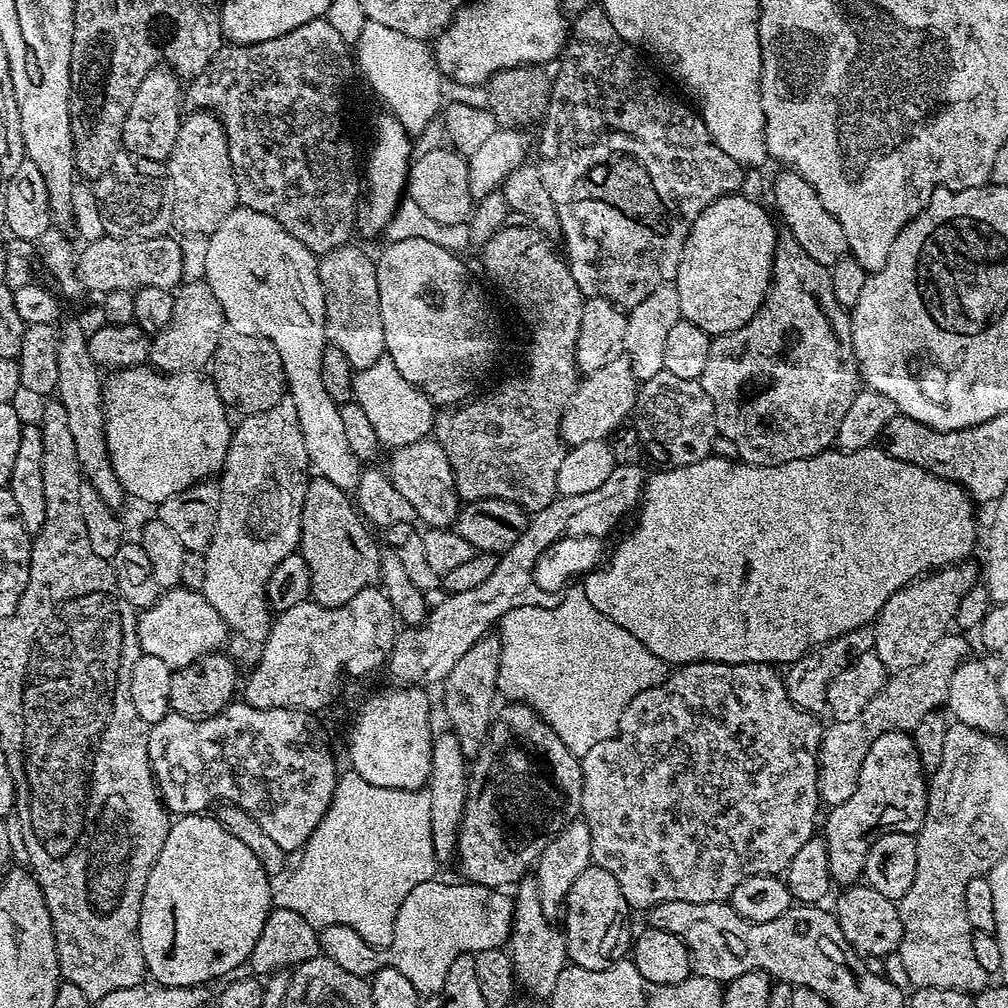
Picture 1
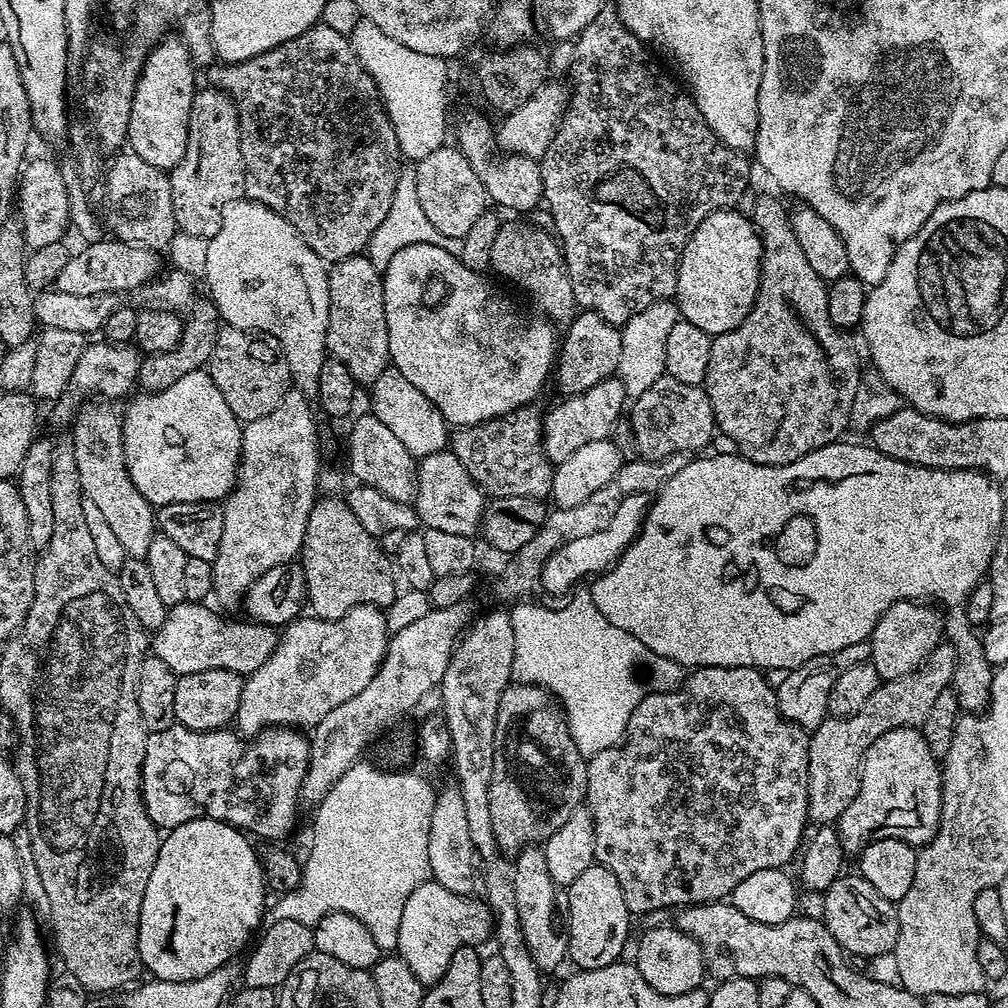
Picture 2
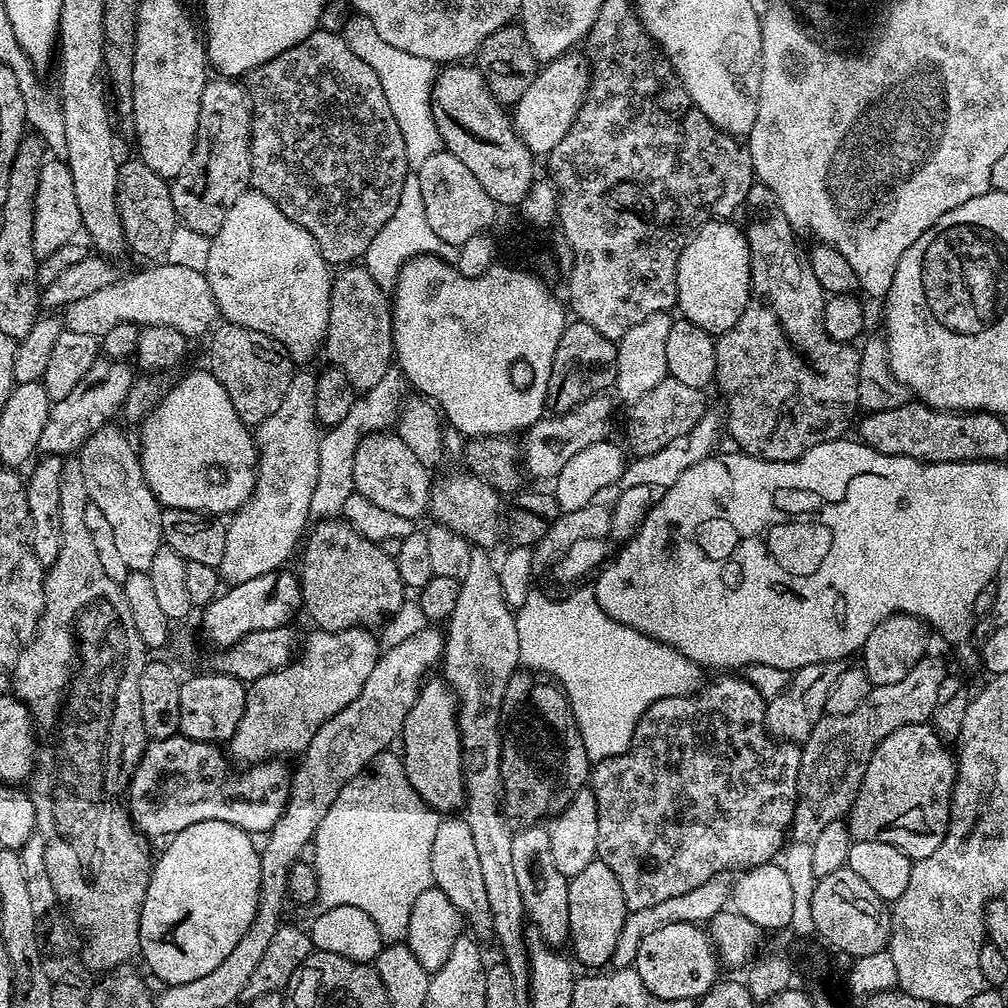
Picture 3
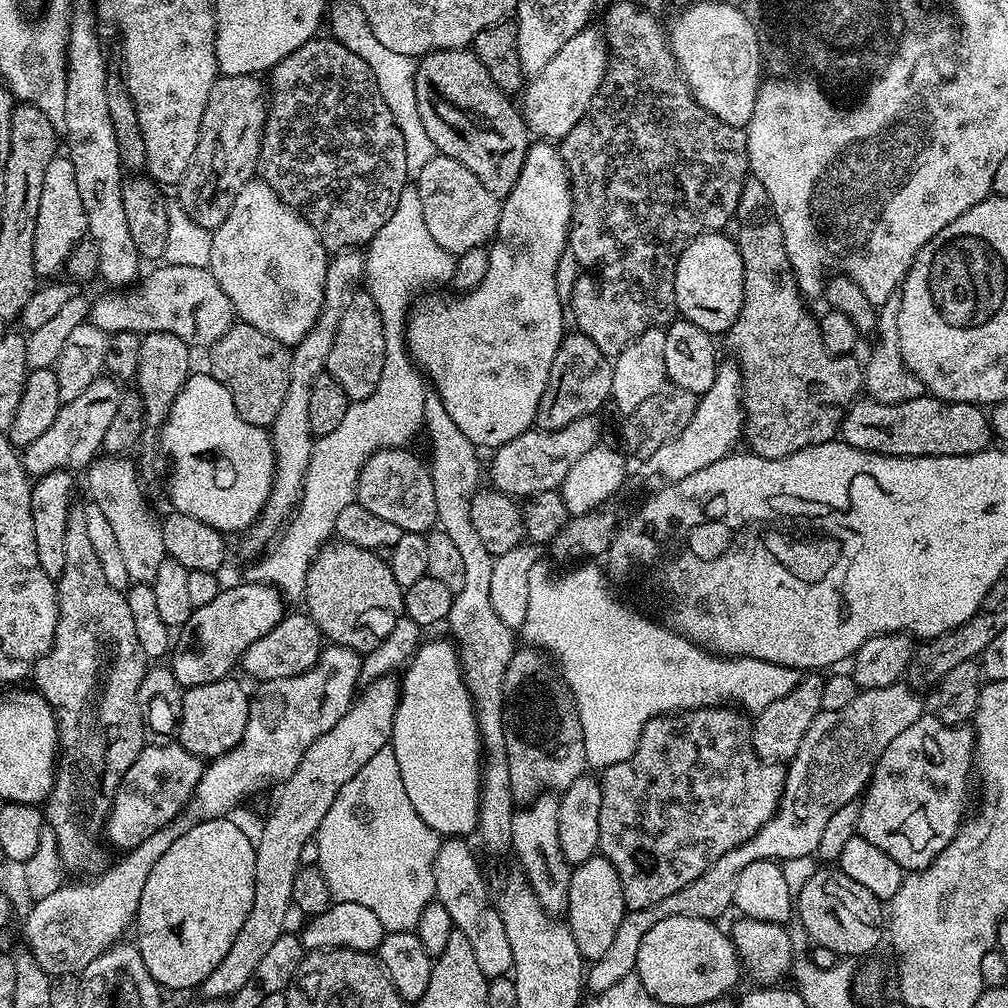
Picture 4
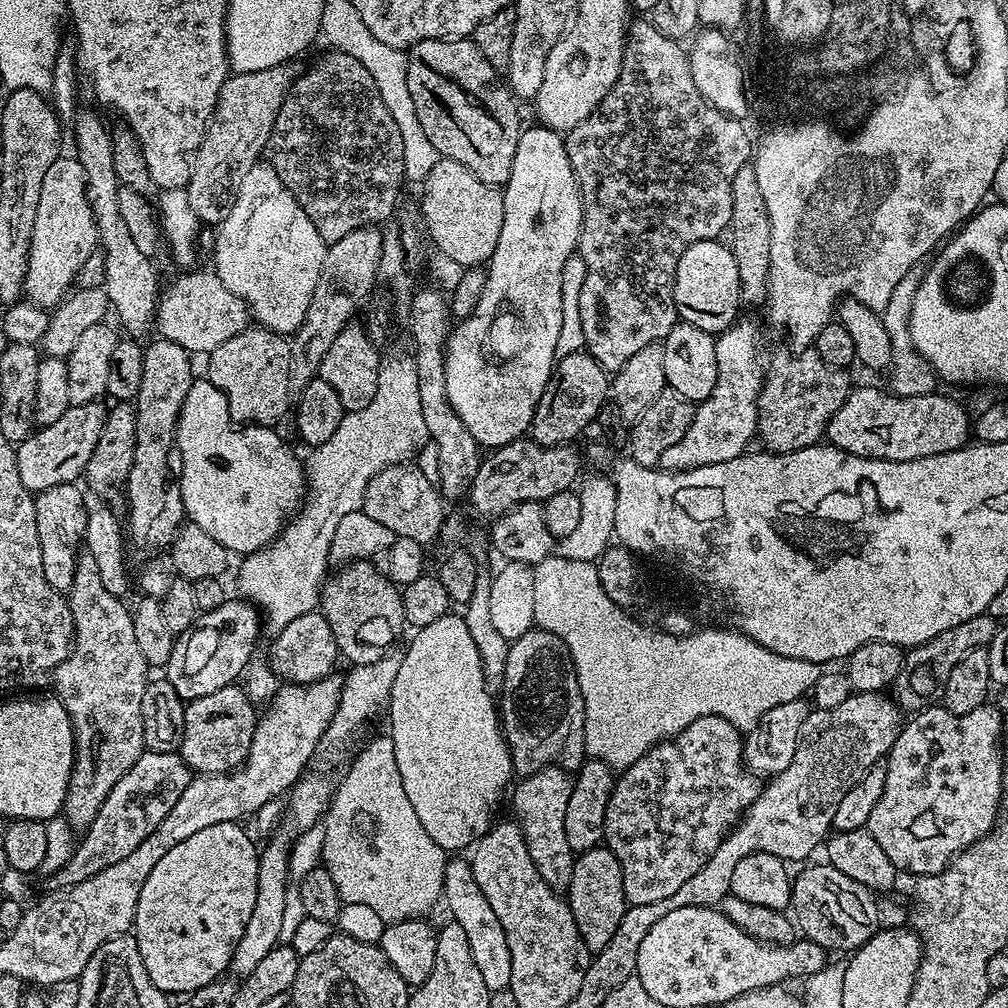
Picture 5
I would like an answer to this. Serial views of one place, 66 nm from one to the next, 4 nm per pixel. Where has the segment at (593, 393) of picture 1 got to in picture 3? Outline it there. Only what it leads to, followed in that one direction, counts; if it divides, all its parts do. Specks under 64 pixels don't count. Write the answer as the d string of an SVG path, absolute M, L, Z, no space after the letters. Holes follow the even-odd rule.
M608 394L591 396L586 402L574 406L574 410L549 415L523 433L522 468L525 473L537 476L540 480L551 481L562 470L562 466L581 453L588 446L602 443L609 439L608 431L612 428L612 400Z

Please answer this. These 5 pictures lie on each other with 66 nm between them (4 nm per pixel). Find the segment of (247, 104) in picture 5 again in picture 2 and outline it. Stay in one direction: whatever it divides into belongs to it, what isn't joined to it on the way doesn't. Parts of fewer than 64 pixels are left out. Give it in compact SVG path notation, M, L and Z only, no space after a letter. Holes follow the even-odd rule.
M211 86L201 87L192 99L190 112L190 126L188 127L188 141L186 154L176 168L171 169L168 181L172 187L172 201L174 202L174 218L177 229L186 234L201 236L204 240L211 240L222 227L222 214L226 206L244 196L244 159L242 158L242 138L240 137L240 119L236 104L225 92Z

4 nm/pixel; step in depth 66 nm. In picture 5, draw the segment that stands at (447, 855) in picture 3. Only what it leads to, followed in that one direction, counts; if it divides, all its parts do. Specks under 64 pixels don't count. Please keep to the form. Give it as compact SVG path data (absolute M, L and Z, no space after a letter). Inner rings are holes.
M460 858L449 859L444 865L442 900L445 905L448 903L451 923L462 926L470 945L470 954L474 958L474 966L478 966L482 982L486 982L489 993L510 989L509 947L506 946L502 924L498 922L498 916L491 909L490 902L486 902L486 896L479 889L478 882L474 882L471 863L467 859L456 859Z

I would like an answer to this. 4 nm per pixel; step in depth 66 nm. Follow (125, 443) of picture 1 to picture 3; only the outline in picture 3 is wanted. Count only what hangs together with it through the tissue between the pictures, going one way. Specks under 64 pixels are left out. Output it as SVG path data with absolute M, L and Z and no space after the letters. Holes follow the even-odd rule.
M207 370L192 372L176 385L172 384L161 398L161 402L143 420L140 432L140 465L146 482L161 509L177 508L205 514L231 514L238 511L252 497L256 488L256 466L258 453L256 441L249 425L238 418L230 394Z

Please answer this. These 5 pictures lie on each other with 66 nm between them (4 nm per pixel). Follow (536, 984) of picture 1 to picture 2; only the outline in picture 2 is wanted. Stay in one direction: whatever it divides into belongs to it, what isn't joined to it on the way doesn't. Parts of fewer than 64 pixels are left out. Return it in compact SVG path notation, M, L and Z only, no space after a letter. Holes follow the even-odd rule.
M529 846L515 853L512 885L514 886L514 906L518 906L518 922L522 926L524 945L530 950L537 967L541 970L547 970L547 968L558 967L562 962L565 963L568 960L568 938L561 929L560 932L556 929L556 892L558 892L558 885L554 882L554 878L550 878L550 870L546 867L546 854L543 847Z

